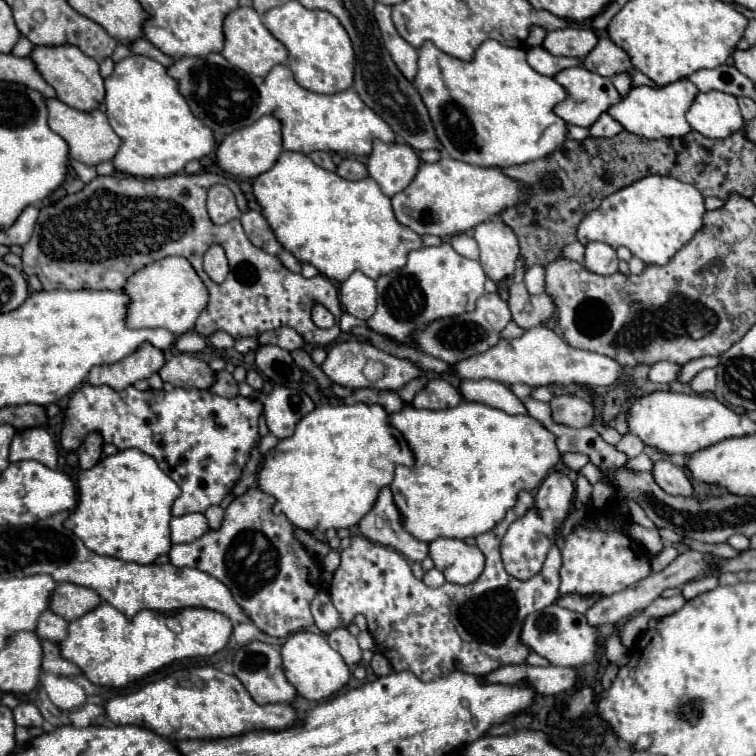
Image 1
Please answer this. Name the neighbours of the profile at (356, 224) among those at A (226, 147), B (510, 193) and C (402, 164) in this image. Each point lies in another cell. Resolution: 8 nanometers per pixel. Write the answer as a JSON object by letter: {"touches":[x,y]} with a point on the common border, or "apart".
{"A":{"touches":[269,167]},"B":{"touches":[399,222]},"C":{"touches":[379,186]}}

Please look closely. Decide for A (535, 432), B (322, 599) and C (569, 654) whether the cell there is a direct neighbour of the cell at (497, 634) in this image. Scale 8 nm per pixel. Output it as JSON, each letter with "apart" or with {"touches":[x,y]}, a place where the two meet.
{"A":{"touches":[506,512]},"B":{"touches":[334,607]},"C":{"touches":[522,624]}}

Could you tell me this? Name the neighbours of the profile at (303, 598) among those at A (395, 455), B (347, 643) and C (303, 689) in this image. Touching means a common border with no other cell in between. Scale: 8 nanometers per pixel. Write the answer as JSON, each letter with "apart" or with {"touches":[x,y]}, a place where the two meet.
{"A":{"touches":[272,504]},"B":"apart","C":{"touches":[293,632]}}

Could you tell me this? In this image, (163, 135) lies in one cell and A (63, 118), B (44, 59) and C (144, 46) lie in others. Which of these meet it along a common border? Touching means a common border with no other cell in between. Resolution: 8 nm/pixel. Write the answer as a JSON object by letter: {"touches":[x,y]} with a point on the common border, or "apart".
{"A":{"touches":[115,134]},"B":{"touches":[104,91]},"C":{"touches":[149,58]}}

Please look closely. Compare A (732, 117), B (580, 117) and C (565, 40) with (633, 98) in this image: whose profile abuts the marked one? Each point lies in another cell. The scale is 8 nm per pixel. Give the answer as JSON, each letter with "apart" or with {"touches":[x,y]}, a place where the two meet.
{"A":{"touches":[687,111]},"B":{"touches":[613,104]},"C":"apart"}

